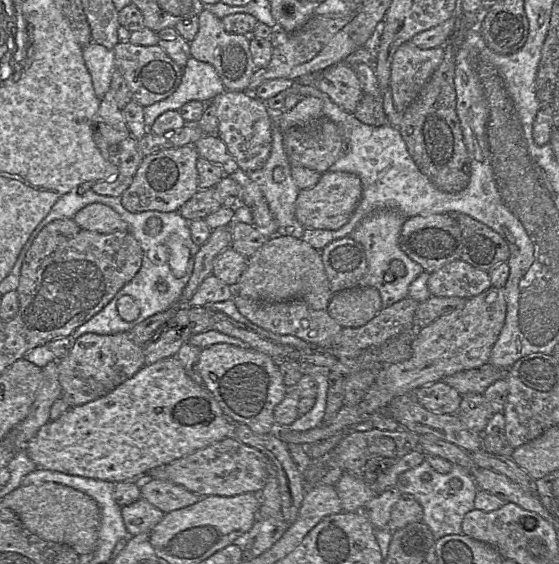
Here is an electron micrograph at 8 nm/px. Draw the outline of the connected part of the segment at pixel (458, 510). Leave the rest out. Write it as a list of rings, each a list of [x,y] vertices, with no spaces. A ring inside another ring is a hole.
[[[424,460],[419,466],[400,474],[395,486],[402,494],[412,495],[423,508],[422,521],[430,528],[435,540],[447,535],[462,534],[462,520],[464,516],[474,509],[474,501],[479,490],[473,476],[463,467],[453,464],[450,472],[441,474]],[[458,479],[462,482],[459,491],[453,491],[450,482]],[[441,506],[445,511],[445,519],[438,522],[433,518],[433,509]]]

